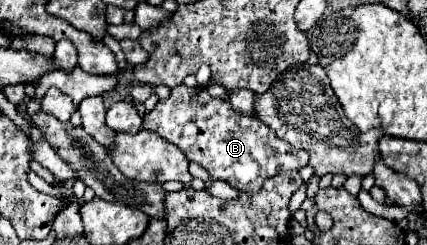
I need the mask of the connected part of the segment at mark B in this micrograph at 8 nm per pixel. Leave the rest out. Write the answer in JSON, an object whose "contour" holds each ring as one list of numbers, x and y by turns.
{"contour":[[185,84,171,90,171,96,147,114,147,130,157,132,167,142,183,150,189,162,203,166,213,180,225,180,239,192,255,192,261,184,285,170,307,166,307,150,295,150,291,144,275,138,275,132,257,118,239,116,221,98,209,96,205,88,187,88]]}

